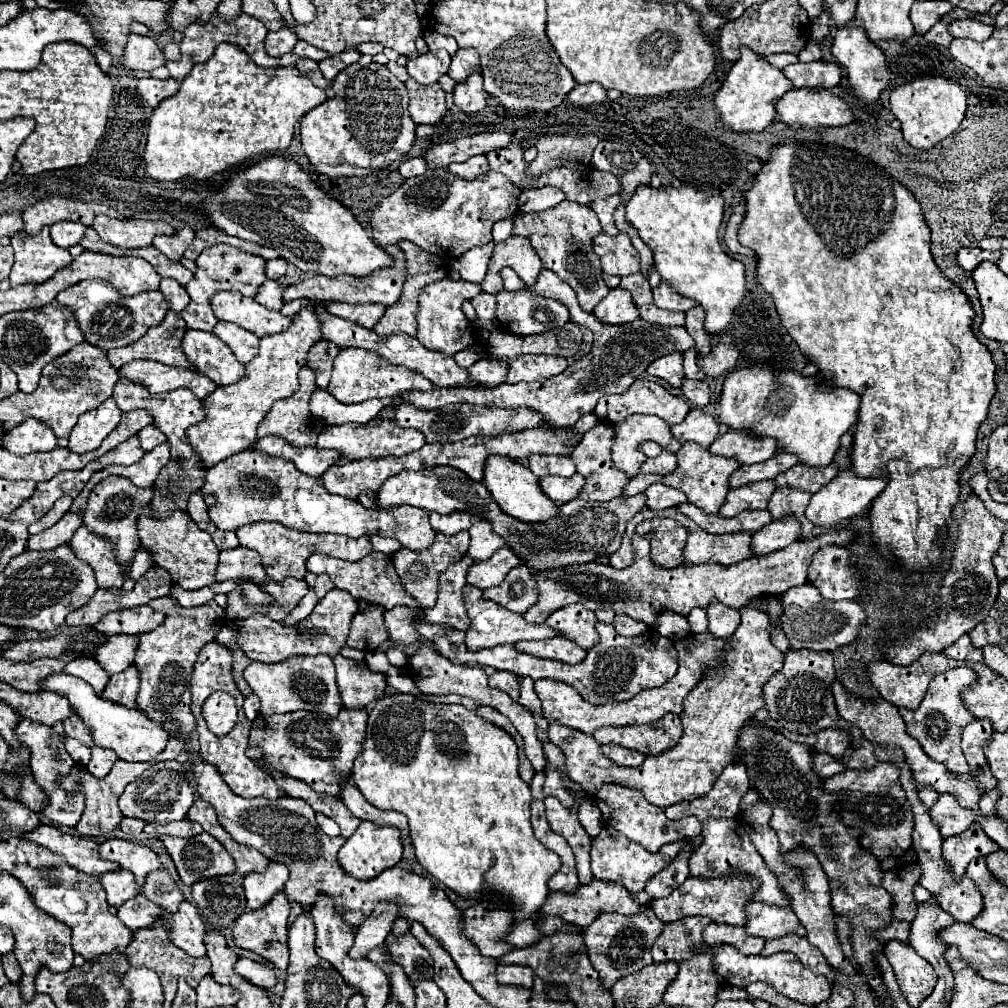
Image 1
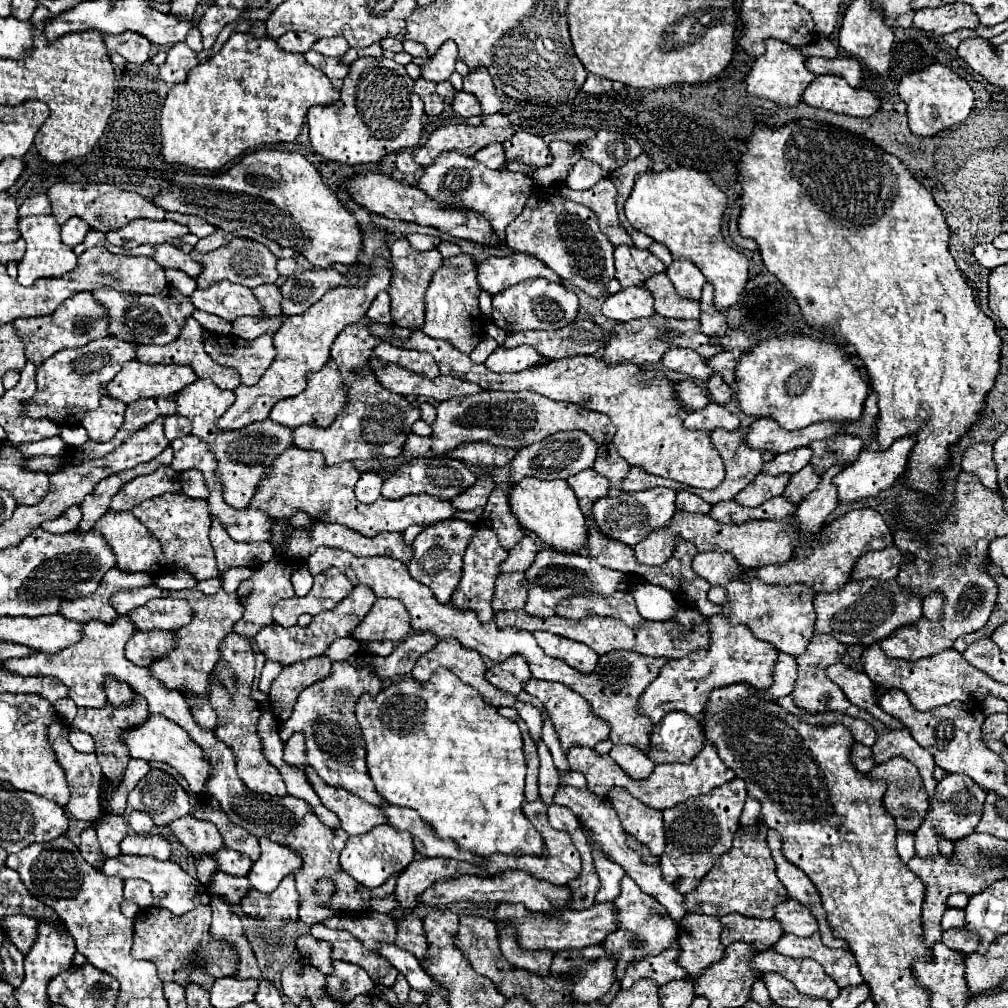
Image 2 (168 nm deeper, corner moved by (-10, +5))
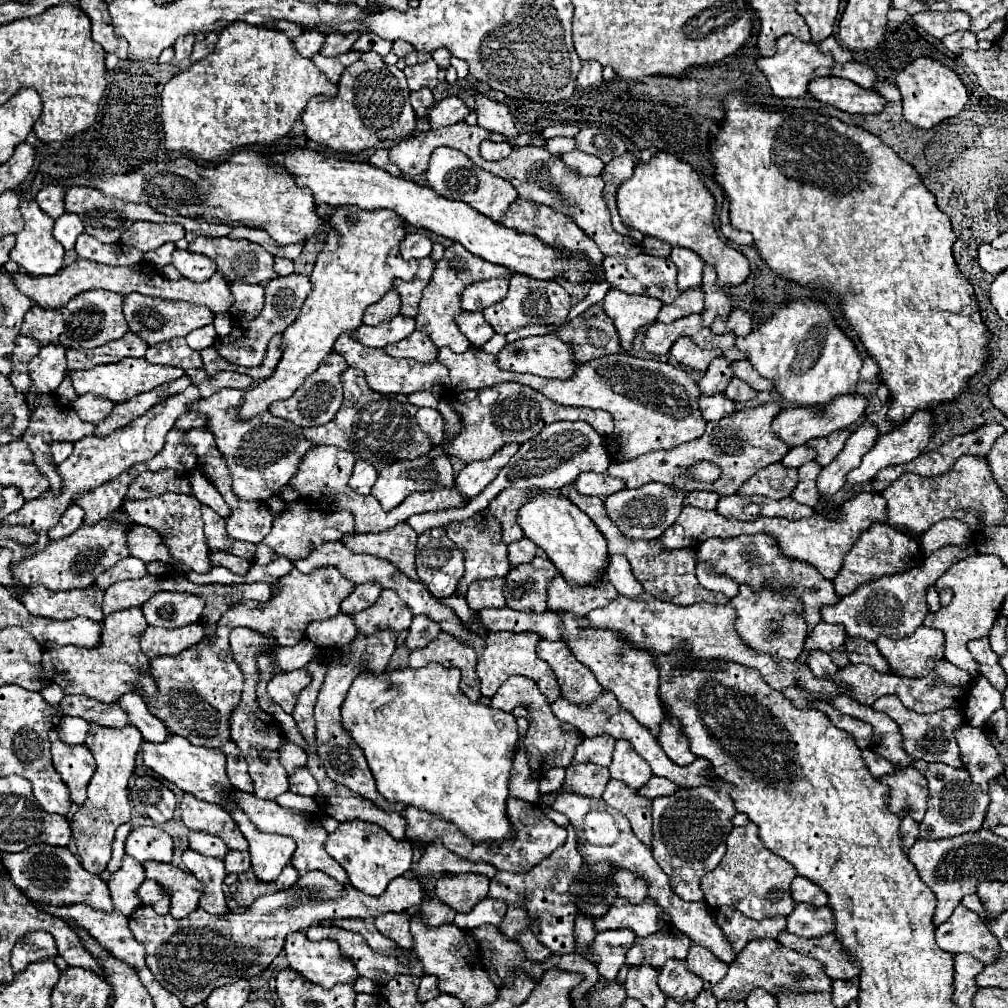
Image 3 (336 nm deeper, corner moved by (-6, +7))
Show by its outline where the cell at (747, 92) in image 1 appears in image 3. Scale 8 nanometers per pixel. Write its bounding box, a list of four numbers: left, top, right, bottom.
[756,35,834,97]

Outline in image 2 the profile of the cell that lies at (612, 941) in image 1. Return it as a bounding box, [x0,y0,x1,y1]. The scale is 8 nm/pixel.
[602,877,678,979]

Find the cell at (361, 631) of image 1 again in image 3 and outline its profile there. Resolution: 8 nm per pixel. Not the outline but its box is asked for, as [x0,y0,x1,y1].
[354,589,412,635]

